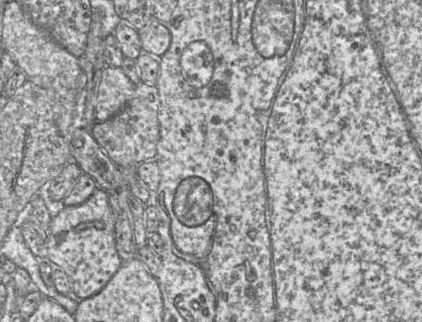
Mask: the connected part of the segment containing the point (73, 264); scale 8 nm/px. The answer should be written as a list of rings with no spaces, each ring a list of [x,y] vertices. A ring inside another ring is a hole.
[[[96,188],[94,193],[82,204],[76,206],[66,206],[60,205],[54,212],[52,216],[52,220],[48,229],[48,236],[46,241],[46,258],[38,258],[40,260],[47,260],[50,264],[55,268],[60,268],[63,270],[71,280],[72,288],[73,288],[73,297],[75,299],[86,299],[101,291],[105,285],[111,280],[113,275],[118,271],[118,269],[122,265],[122,260],[117,252],[116,244],[115,244],[115,226],[114,226],[114,218],[112,214],[112,210],[109,205],[109,195],[106,191]]]

